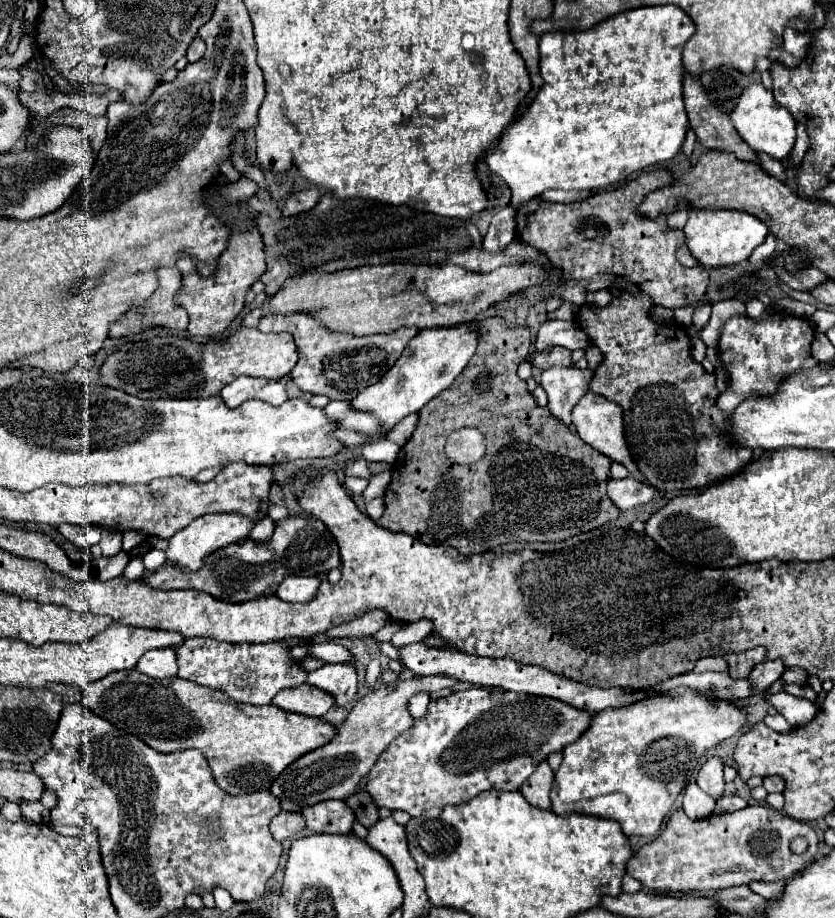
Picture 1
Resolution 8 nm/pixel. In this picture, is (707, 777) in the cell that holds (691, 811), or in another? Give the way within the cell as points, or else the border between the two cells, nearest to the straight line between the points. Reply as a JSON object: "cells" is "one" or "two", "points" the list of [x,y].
{"cells":"two","points":[[694,780],[706,794],[709,794],[717,801]]}

